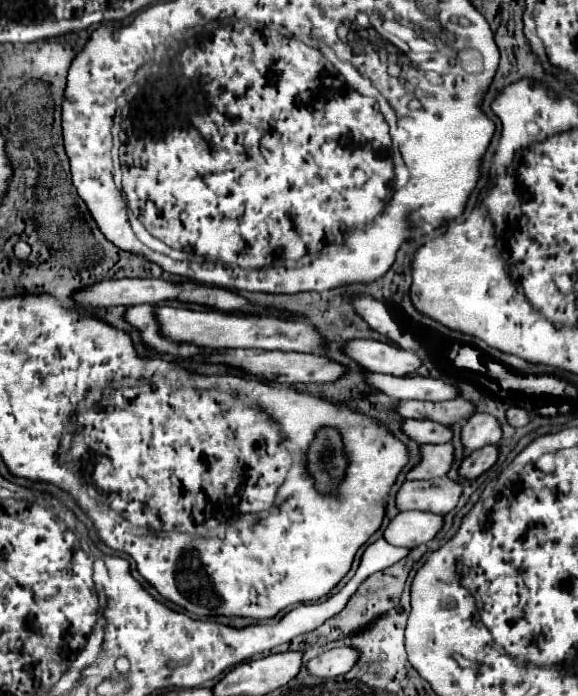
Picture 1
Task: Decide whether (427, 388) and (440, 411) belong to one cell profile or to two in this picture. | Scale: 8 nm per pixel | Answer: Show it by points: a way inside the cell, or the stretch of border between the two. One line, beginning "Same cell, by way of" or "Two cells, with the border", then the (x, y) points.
Two cells, with the border (400, 401), (420, 400), (438, 402), (454, 400), (455, 398), (460, 397)

